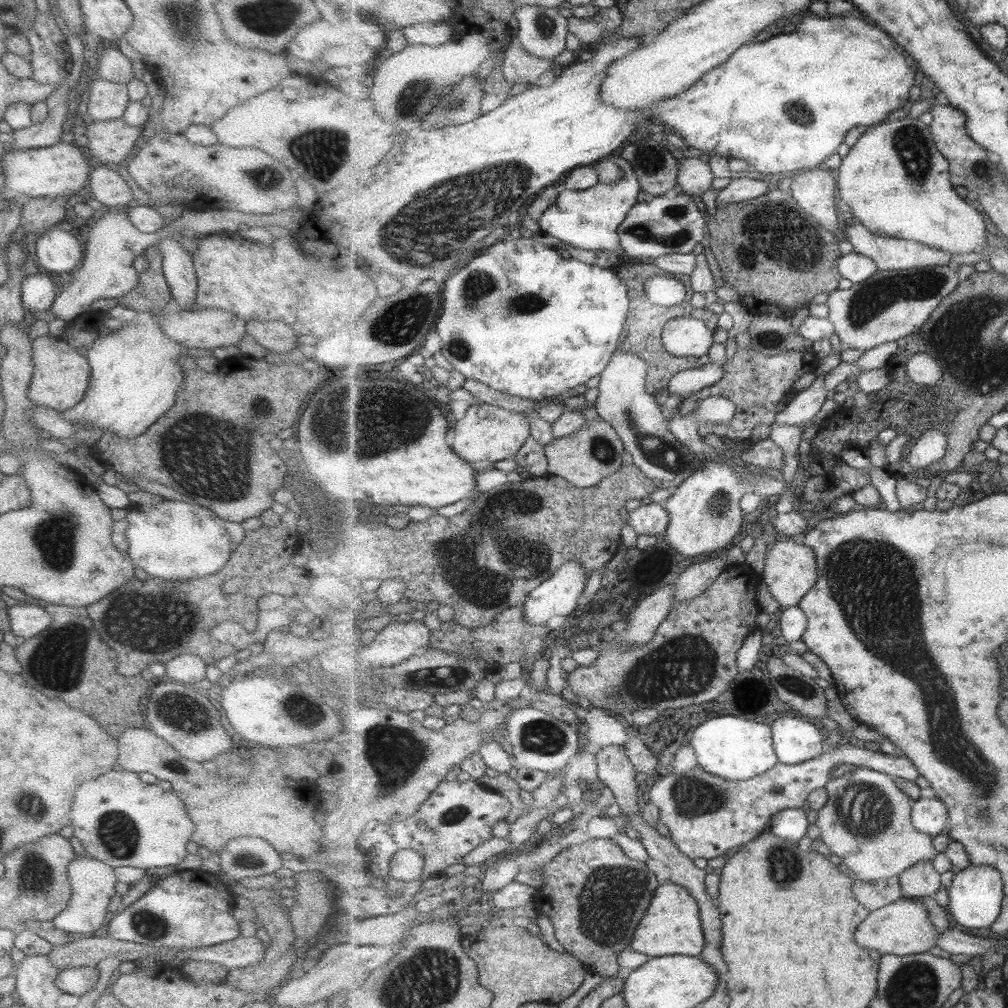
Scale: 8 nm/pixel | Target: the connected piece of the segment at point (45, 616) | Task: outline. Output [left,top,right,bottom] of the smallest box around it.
[8,602,52,639]

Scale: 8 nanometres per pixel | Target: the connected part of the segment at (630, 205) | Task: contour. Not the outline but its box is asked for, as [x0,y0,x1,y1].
[539,158,643,257]

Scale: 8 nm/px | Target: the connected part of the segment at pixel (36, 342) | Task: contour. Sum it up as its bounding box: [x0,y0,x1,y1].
[28,334,91,411]

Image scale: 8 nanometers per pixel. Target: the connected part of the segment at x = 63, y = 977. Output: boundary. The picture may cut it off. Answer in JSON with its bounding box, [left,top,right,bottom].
[56,966,100,996]

